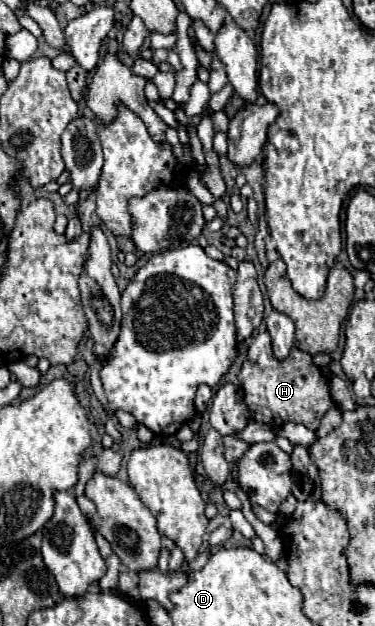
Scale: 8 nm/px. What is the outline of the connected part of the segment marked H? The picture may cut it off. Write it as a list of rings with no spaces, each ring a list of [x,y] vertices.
[[[259,331],[249,345],[247,361],[241,367],[239,383],[243,389],[243,401],[251,411],[253,421],[269,425],[273,431],[279,431],[285,423],[301,423],[307,429],[317,431],[323,415],[333,407],[329,395],[329,383],[311,361],[311,355],[294,346],[288,358],[277,361],[271,351],[271,337],[267,331]]]

